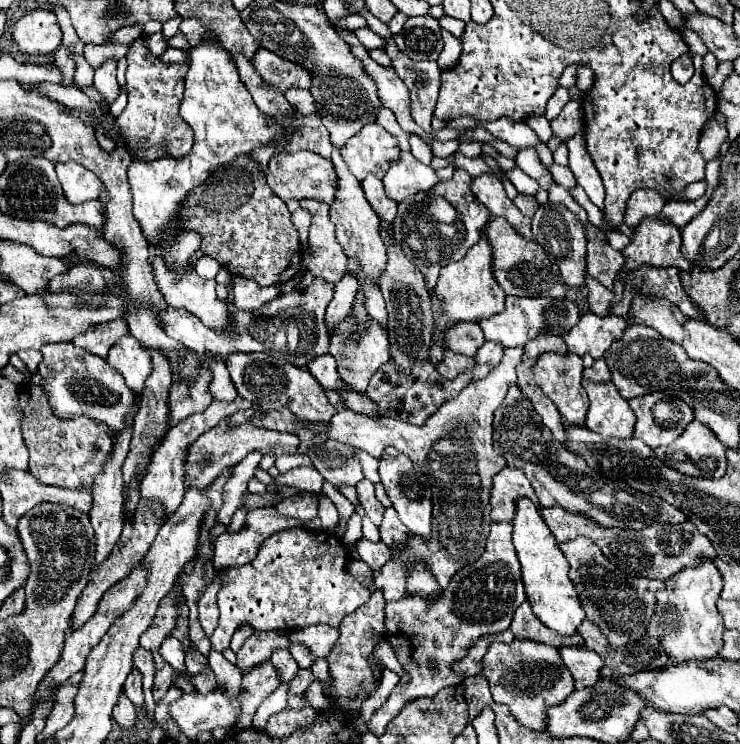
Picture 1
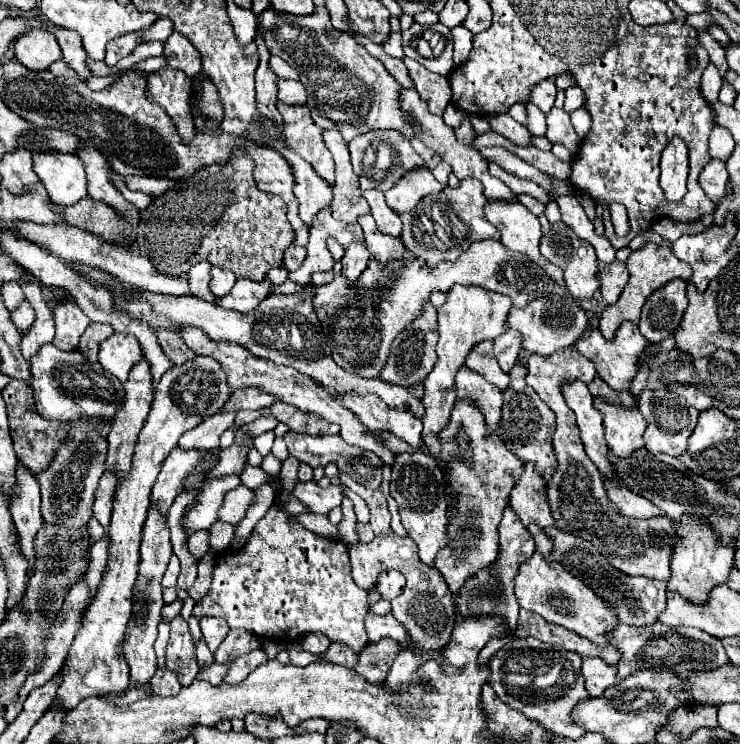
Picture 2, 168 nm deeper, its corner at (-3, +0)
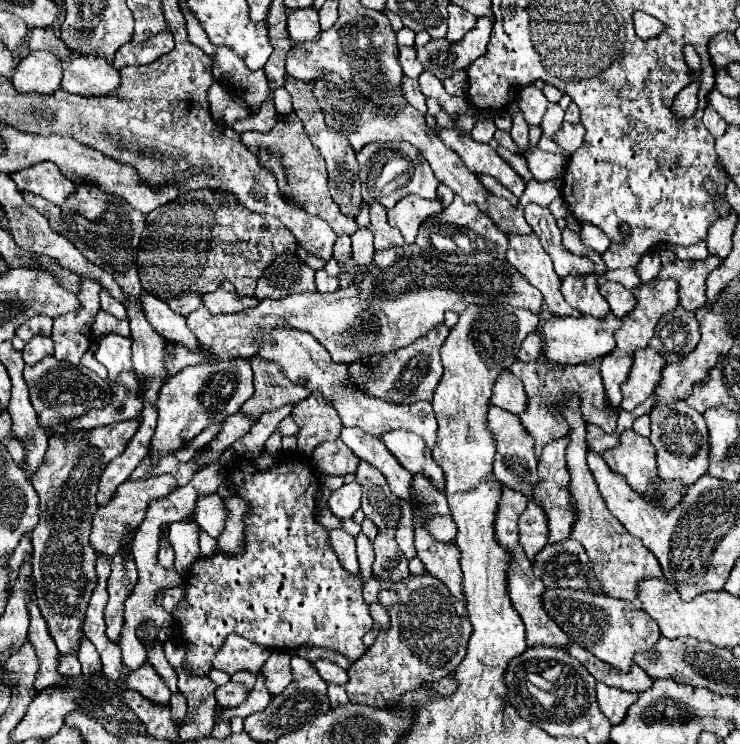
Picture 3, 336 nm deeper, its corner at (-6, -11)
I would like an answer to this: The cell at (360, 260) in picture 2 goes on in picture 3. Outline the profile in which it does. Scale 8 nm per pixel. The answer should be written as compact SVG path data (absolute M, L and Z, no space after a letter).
M358 228L352 236L352 258L358 266L370 264L374 256L374 246L372 246L372 232L368 228Z

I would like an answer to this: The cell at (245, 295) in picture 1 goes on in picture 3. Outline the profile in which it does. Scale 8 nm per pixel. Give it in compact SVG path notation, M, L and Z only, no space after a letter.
M218 288L216 292L204 294L202 296L202 304L212 312L212 314L232 314L232 312L242 312L248 308L254 308L258 304L256 298L242 298L234 292L226 292L222 288Z

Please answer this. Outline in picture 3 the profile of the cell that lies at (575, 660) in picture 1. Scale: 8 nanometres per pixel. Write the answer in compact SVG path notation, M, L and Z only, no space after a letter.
M596 682L596 692L598 692L598 704L600 710L608 716L612 724L620 724L628 712L628 708L638 700L634 692L622 692L616 688L608 688L600 682Z

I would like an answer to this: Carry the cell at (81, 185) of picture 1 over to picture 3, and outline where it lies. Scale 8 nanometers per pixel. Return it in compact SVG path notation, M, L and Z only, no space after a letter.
M40 162L32 168L12 172L10 178L16 182L18 190L32 192L54 204L62 204L76 190L76 184L64 178L58 166L52 162Z

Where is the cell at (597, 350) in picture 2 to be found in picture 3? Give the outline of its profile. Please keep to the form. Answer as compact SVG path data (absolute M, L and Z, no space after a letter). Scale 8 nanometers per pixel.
M644 348L636 350L634 354L634 364L630 370L630 376L626 384L622 386L622 410L634 410L638 404L646 402L650 394L656 390L662 378L662 368L666 366L666 360L654 350L654 348Z

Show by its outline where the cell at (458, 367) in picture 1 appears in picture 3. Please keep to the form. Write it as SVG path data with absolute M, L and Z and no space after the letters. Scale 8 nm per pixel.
M490 406L488 410L488 428L496 438L496 460L494 460L494 476L508 488L522 492L528 500L532 498L532 488L536 486L538 480L538 460L534 454L534 444L532 444L532 436L528 436L528 432L524 432L524 426L520 424L520 418L504 412L496 406Z

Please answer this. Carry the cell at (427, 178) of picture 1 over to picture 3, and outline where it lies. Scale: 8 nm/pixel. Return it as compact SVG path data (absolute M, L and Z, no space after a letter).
M406 196L402 198L392 210L388 210L388 224L392 228L398 228L404 236L406 244L412 244L416 240L416 232L420 224L442 210L442 204L438 200L424 200L420 196Z

